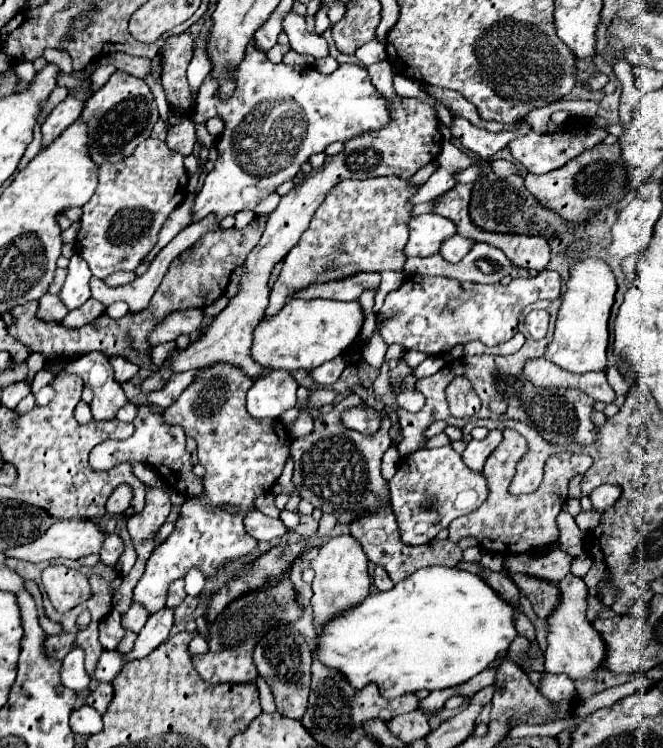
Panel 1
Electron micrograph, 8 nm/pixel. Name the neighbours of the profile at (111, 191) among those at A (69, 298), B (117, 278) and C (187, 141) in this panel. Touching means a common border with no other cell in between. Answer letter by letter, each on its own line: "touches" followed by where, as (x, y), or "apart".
A: touches (86, 261)
B: touches (118, 270)
C: touches (173, 150)

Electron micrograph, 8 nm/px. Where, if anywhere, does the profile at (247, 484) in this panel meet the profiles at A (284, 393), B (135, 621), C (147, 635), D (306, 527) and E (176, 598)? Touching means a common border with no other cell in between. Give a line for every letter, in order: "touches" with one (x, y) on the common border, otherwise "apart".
A: touches (247, 409)
B: touches (143, 605)
C: touches (157, 611)
D: apart
E: touches (169, 587)

